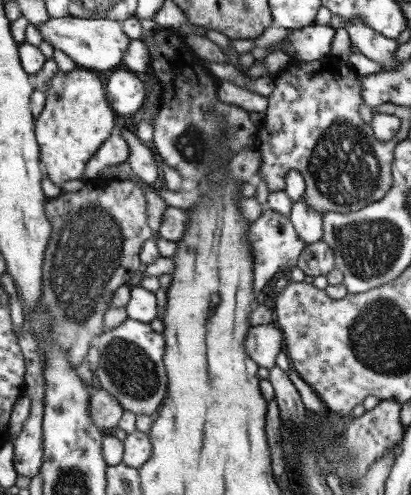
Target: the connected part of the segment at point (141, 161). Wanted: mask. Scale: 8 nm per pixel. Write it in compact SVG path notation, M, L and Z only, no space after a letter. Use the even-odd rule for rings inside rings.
M122 127L118 130L130 147L130 158L128 164L132 171L145 183L152 184L161 177L157 159L151 151L151 144L141 141L133 129Z

